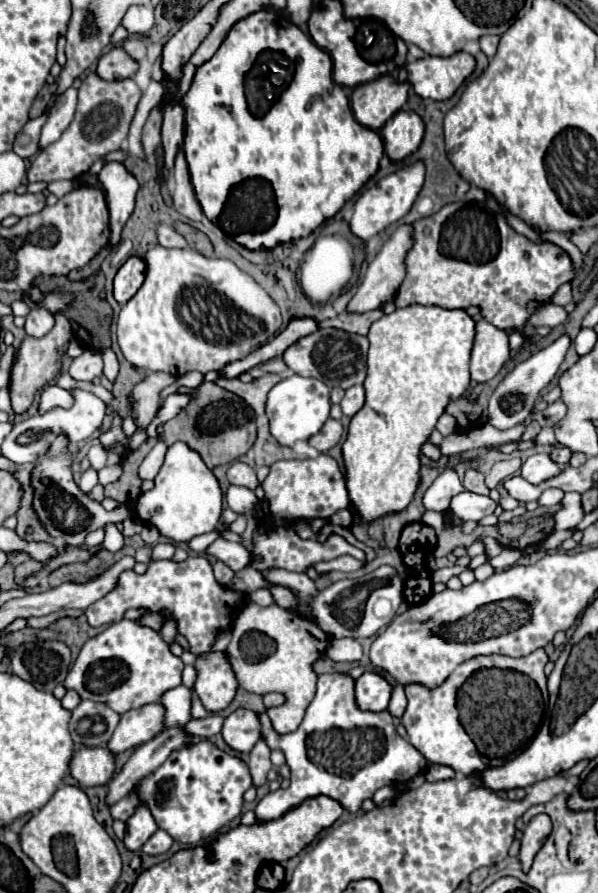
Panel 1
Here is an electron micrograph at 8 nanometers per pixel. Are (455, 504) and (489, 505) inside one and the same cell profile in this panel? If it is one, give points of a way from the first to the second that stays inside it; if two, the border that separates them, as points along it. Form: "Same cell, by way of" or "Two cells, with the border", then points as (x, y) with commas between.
Same cell, by way of (472, 503)

